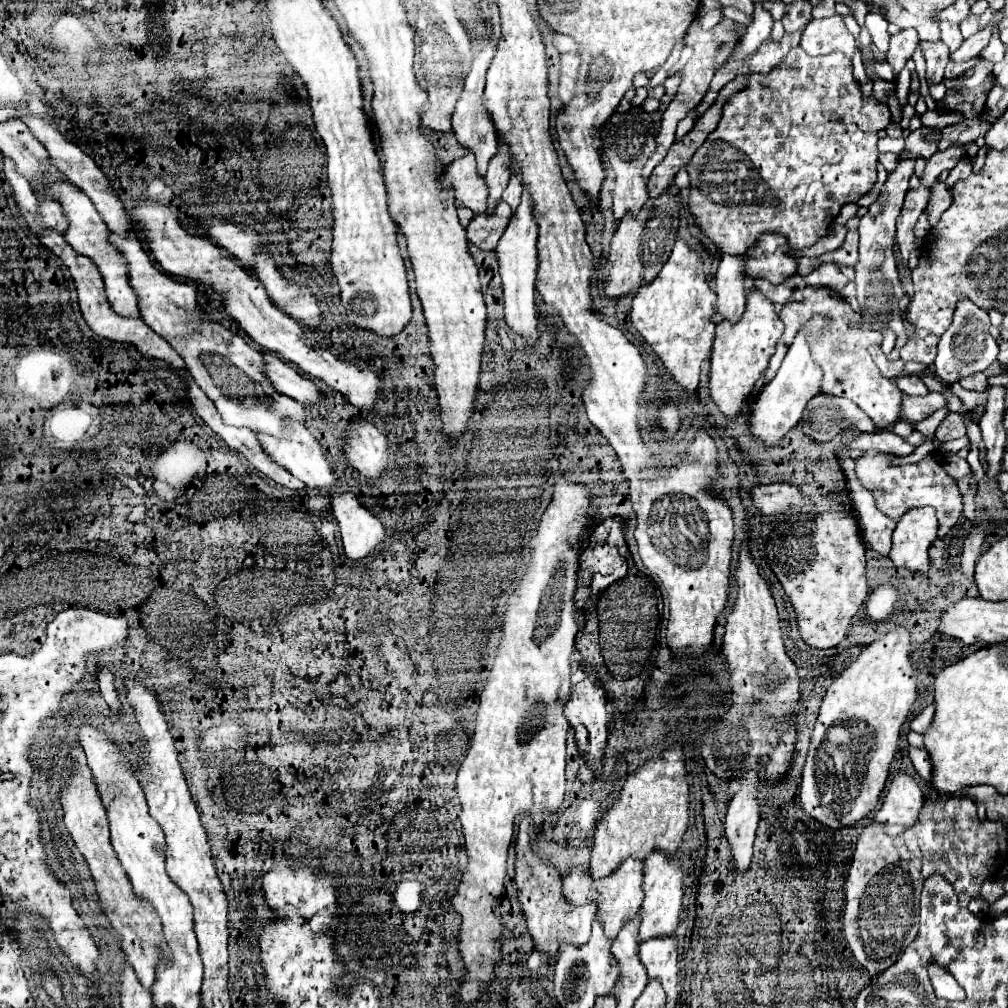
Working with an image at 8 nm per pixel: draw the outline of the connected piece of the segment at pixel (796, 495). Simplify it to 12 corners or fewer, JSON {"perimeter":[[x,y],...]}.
{"perimeter":[[756,485],[750,497],[760,513],[808,507],[794,485]]}

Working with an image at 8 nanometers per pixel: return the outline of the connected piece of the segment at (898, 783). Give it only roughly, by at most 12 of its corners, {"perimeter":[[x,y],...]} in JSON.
{"perimeter":[[898,773],[874,819],[888,835],[918,821],[924,795]]}

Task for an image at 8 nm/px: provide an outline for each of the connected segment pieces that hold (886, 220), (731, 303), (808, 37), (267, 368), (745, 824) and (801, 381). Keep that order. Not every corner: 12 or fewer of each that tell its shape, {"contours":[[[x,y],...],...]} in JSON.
{"contours":[[[934,129],[906,139],[898,165],[860,219],[856,291],[864,329],[908,337],[894,235],[918,157]],[[724,255],[716,271],[714,311],[736,323],[746,307],[740,255]],[[840,15],[812,19],[800,47],[808,55],[854,54]],[[262,353],[264,375],[282,395],[318,403],[316,385],[272,353]],[[756,773],[740,791],[724,817],[734,869],[746,871],[758,829]],[[806,333],[758,395],[750,435],[772,449],[820,393]]]}

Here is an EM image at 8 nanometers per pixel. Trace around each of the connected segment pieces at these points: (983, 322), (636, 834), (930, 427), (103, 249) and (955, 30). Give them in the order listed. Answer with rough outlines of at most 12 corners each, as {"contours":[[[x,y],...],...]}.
{"contours":[[[958,303],[938,343],[934,371],[946,385],[996,361],[990,319]],[[680,747],[646,761],[598,823],[592,879],[688,827]],[[947,407],[914,425],[924,437],[934,437],[936,427],[948,415]],[[54,183],[66,243],[90,257],[114,313],[140,319],[128,263],[84,191]],[[940,23],[940,39],[956,51],[962,45],[956,23]]]}

